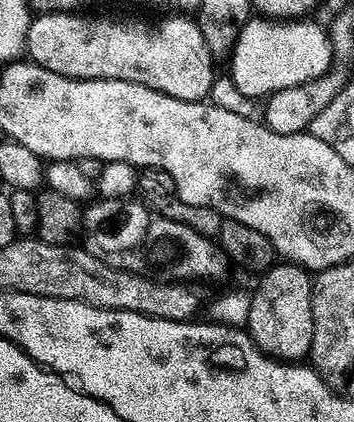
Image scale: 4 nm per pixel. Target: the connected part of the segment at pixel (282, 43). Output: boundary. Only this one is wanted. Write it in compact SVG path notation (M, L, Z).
M251 18L240 27L235 47L229 57L229 64L231 64L230 78L237 86L240 97L266 98L273 92L280 92L286 88L316 80L318 76L323 76L332 69L333 53L328 29L314 24L311 18L296 18L286 22L271 18Z

